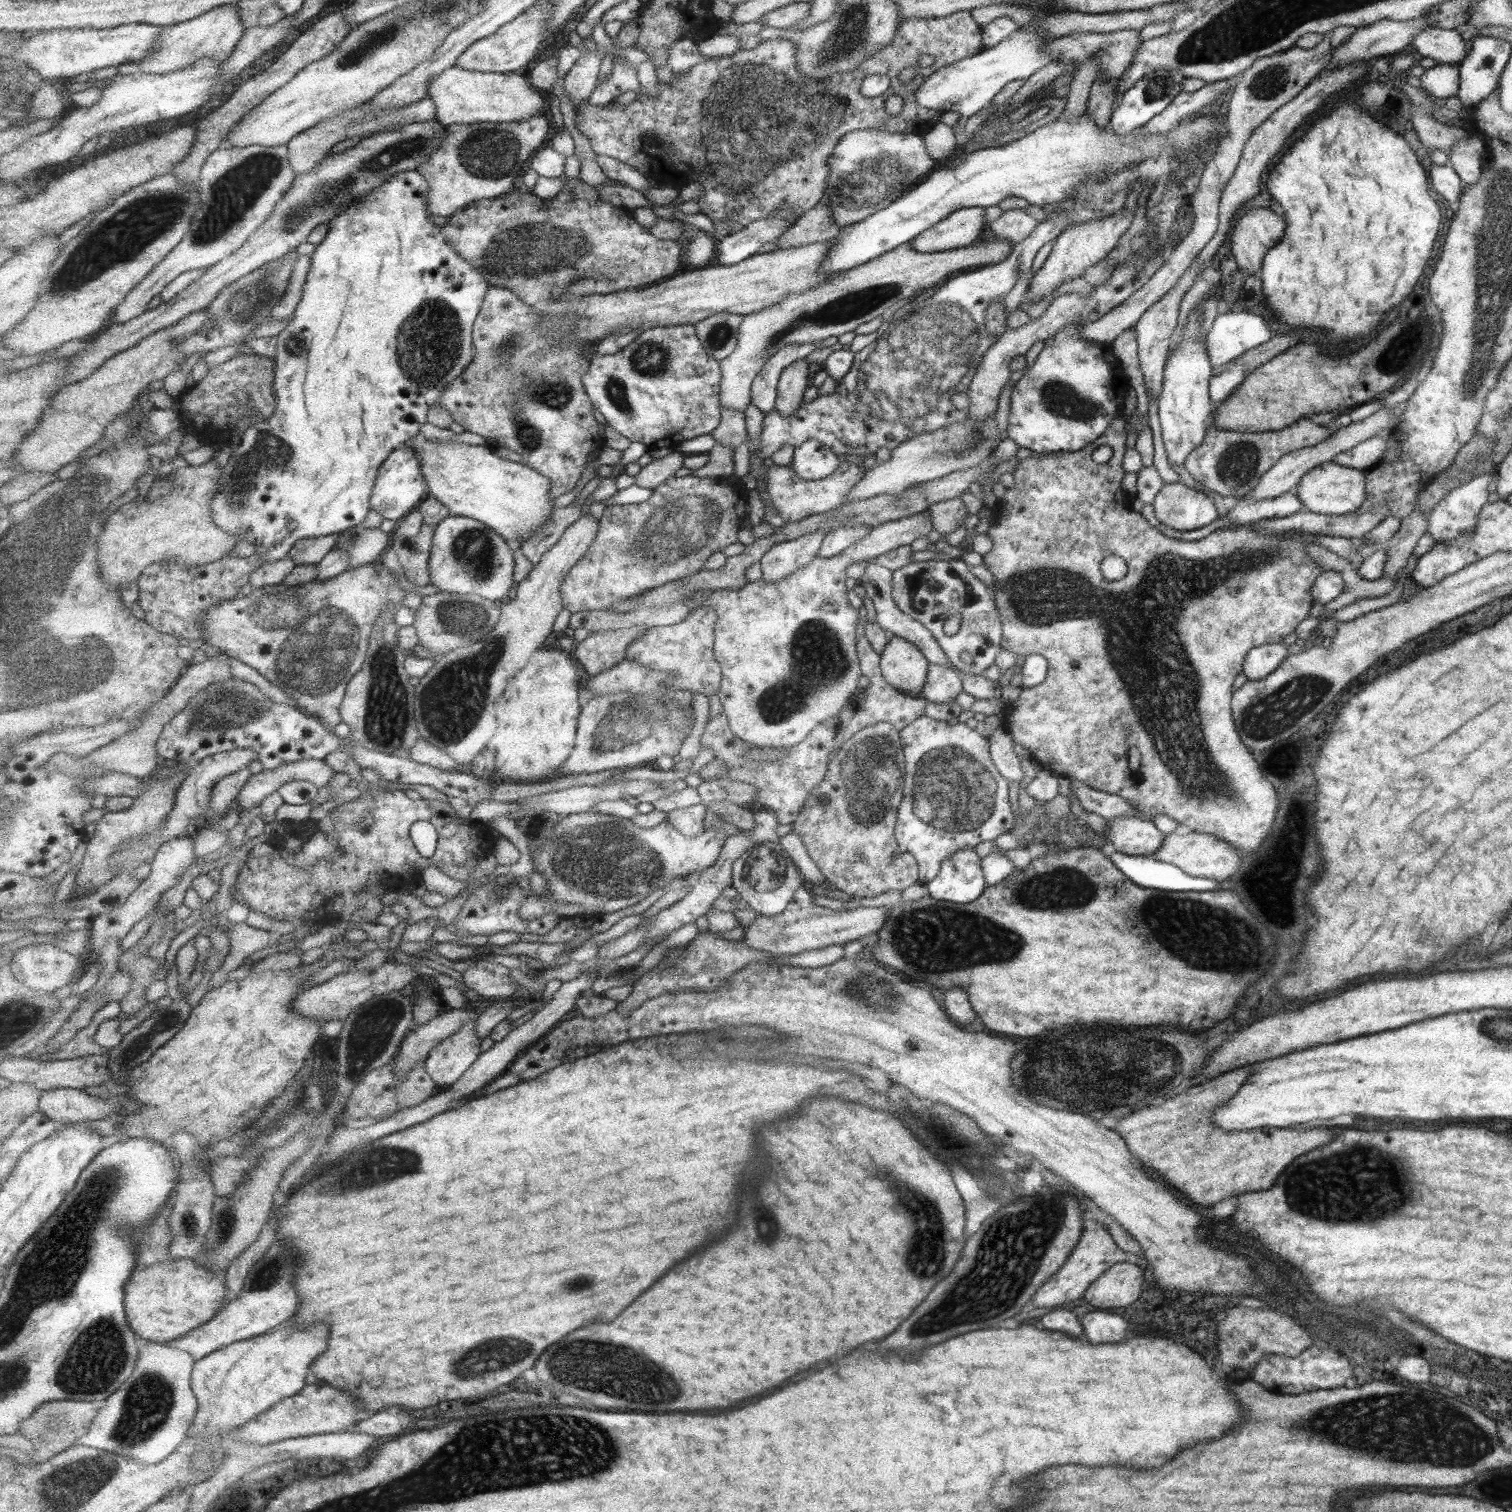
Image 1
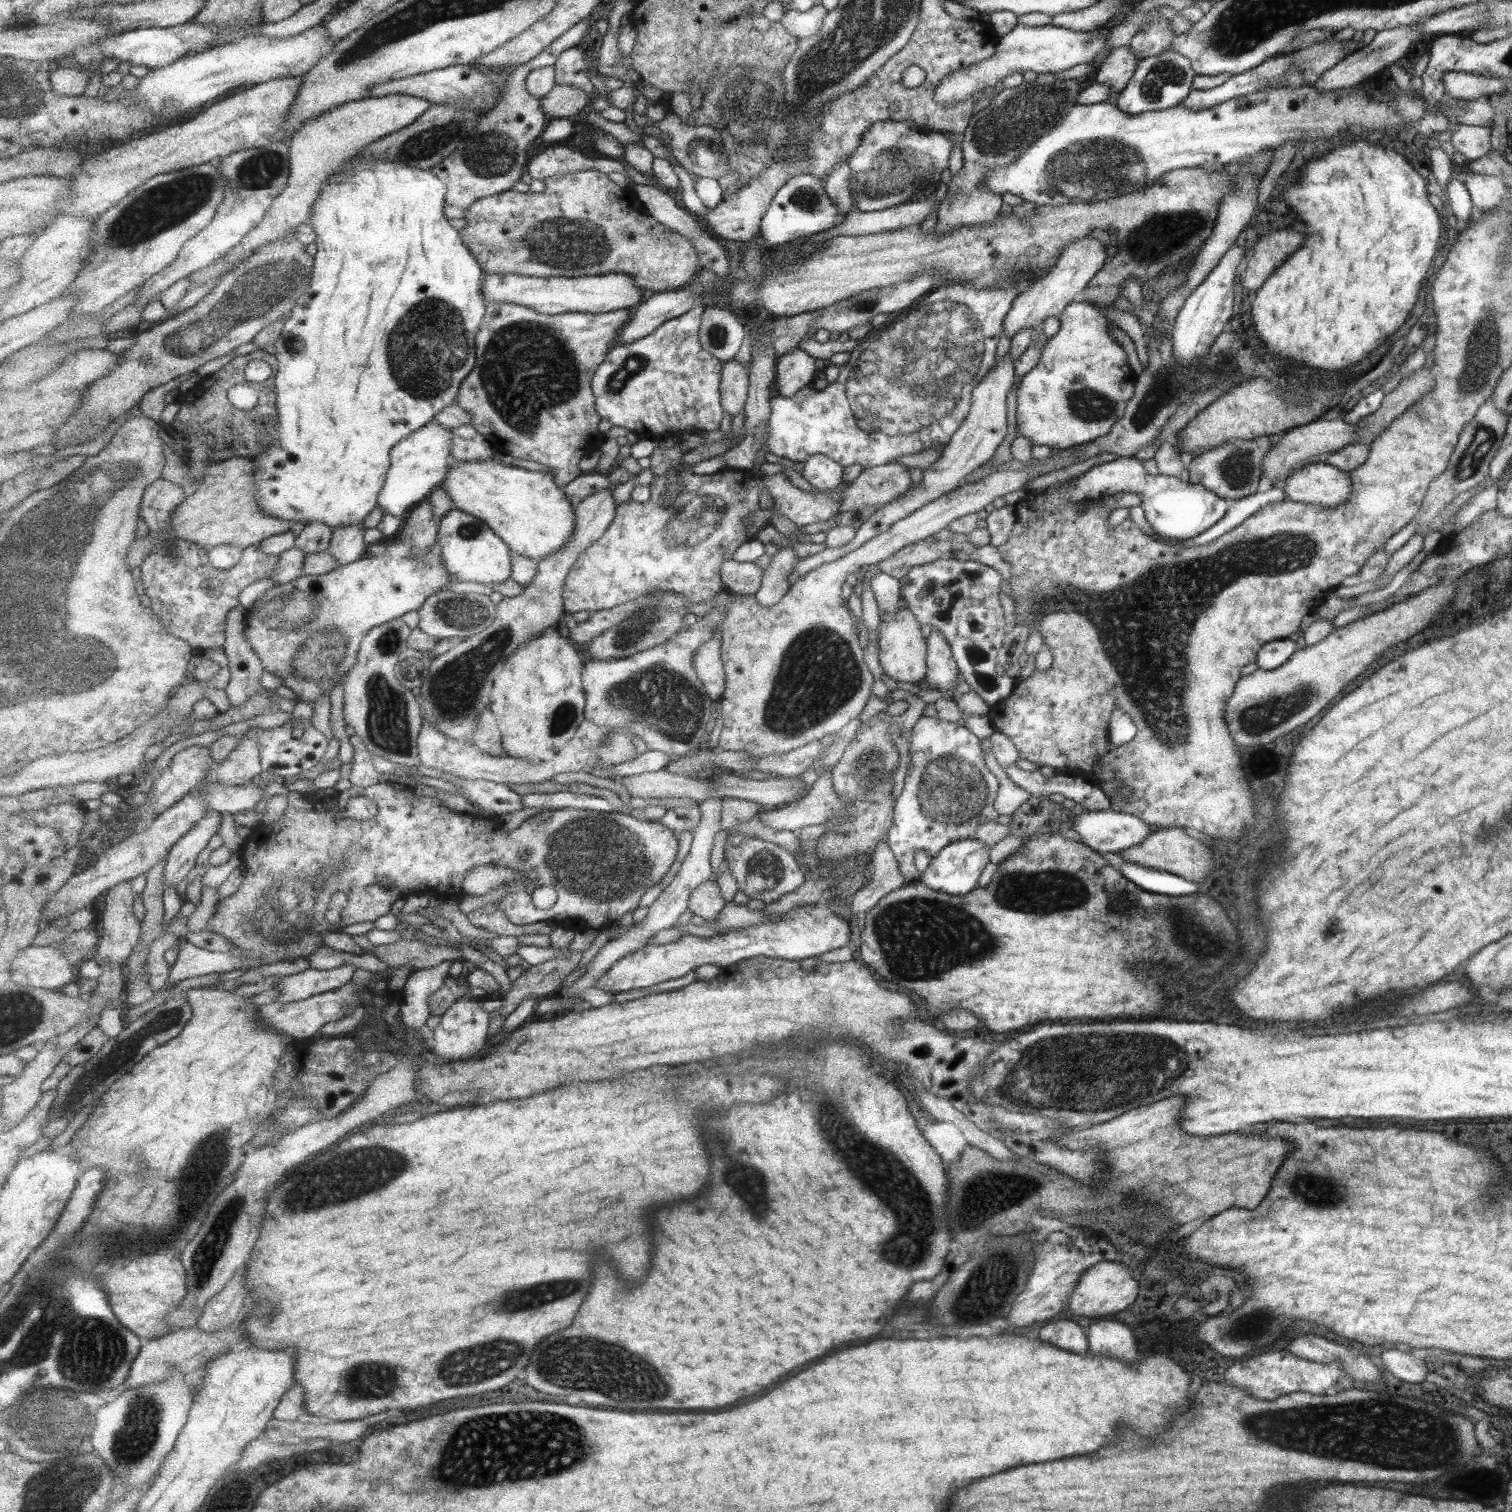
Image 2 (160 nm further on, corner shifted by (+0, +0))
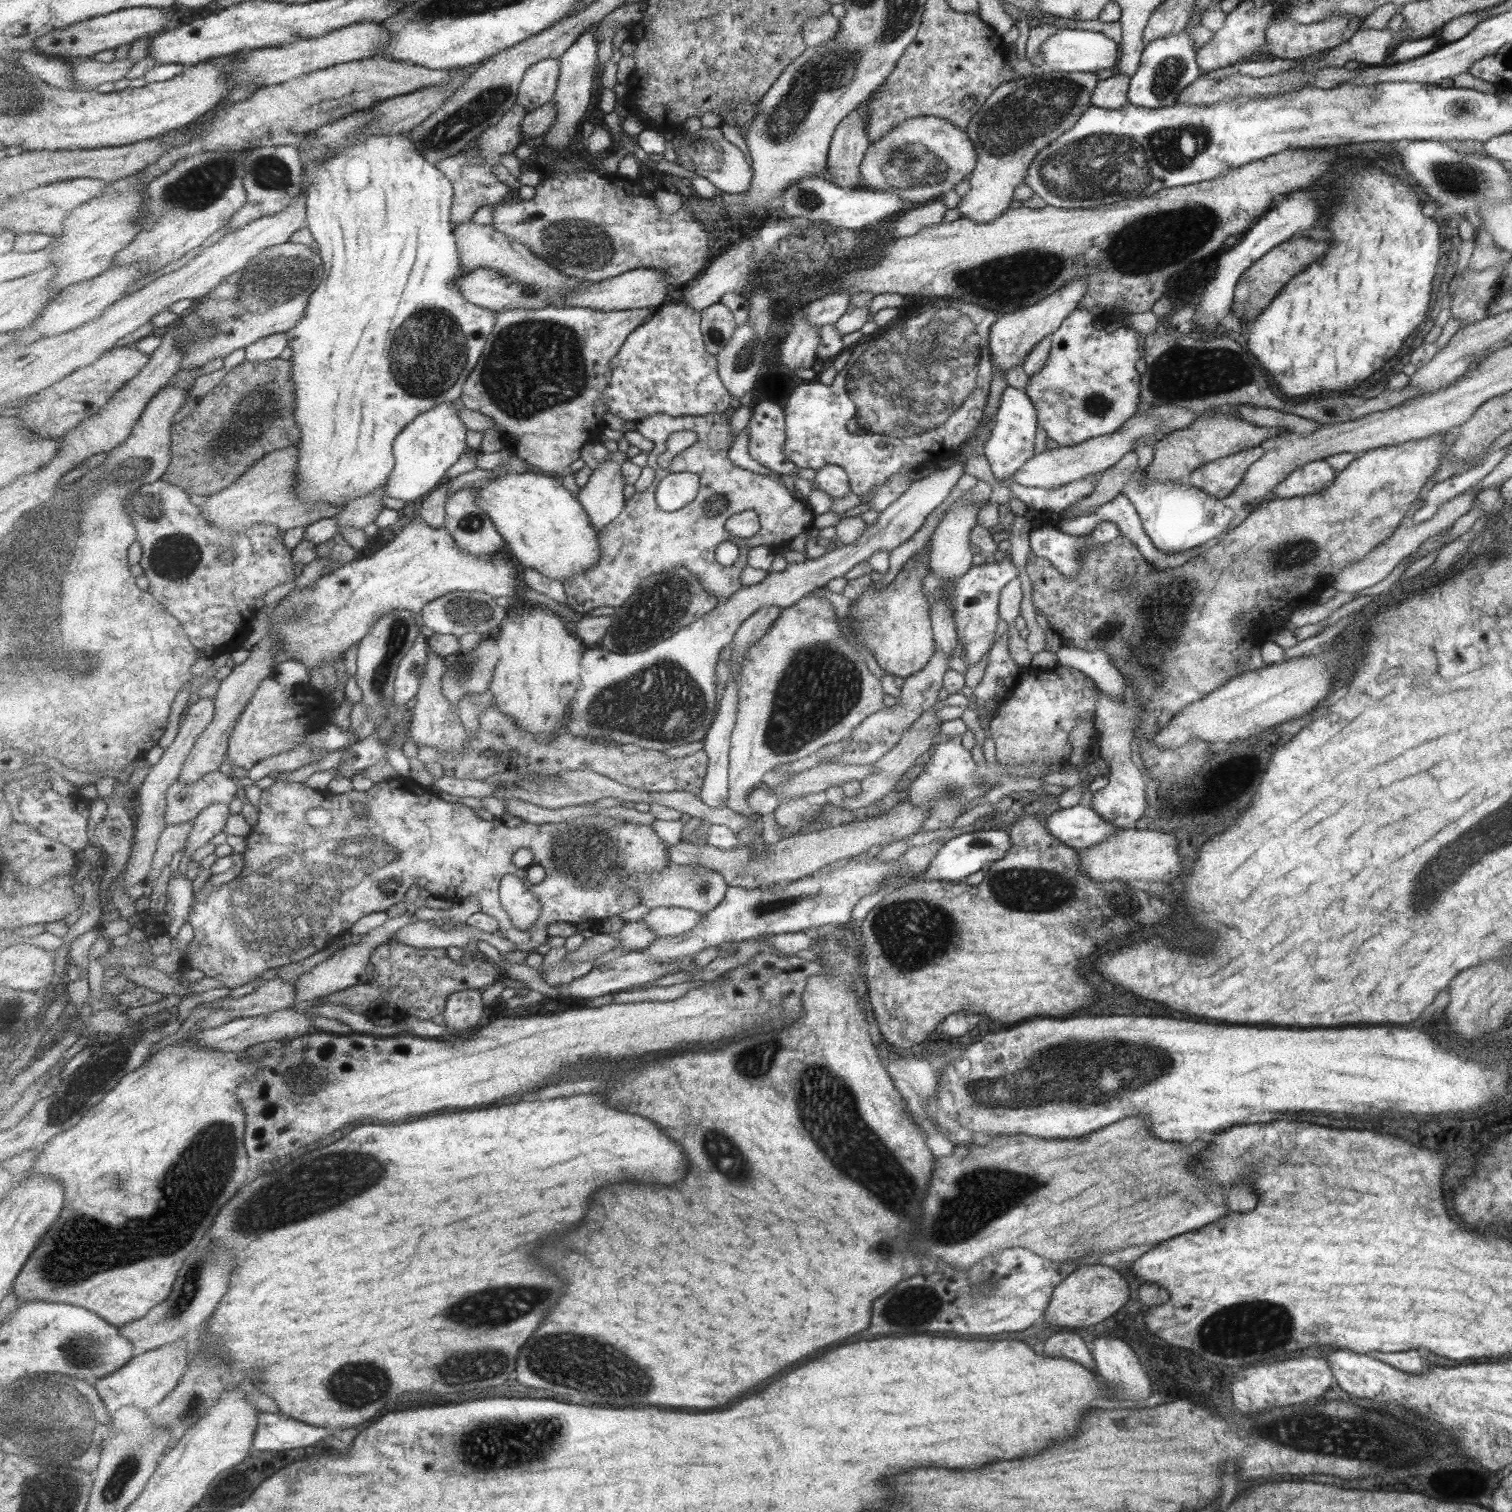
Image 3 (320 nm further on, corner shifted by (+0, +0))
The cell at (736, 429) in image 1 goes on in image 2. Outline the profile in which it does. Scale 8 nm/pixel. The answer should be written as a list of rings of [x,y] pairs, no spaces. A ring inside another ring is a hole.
[[[731,359],[724,363],[722,372],[723,410],[734,418],[743,412],[749,399],[750,372],[742,362]]]

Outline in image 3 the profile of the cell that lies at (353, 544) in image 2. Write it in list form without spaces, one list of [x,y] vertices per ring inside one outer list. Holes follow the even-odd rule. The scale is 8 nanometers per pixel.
[[[386,486],[375,489],[371,494],[350,500],[344,511],[335,516],[339,526],[352,526],[363,530],[371,524],[385,508],[383,498],[388,494]]]

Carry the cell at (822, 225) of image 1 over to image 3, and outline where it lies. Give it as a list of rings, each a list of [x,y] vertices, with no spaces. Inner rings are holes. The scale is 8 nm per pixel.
[[[861,105],[835,127],[826,164],[832,182],[837,186],[853,189],[860,185],[858,166],[870,144],[866,129],[867,113],[868,108]]]

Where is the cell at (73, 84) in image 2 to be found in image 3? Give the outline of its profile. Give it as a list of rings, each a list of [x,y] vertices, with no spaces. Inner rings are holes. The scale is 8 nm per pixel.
[[[93,59],[78,64],[76,68],[69,68],[73,72],[73,78],[78,84],[79,90],[96,89],[105,82],[117,82],[131,72],[136,62],[131,60],[114,60],[107,62],[96,62]]]

